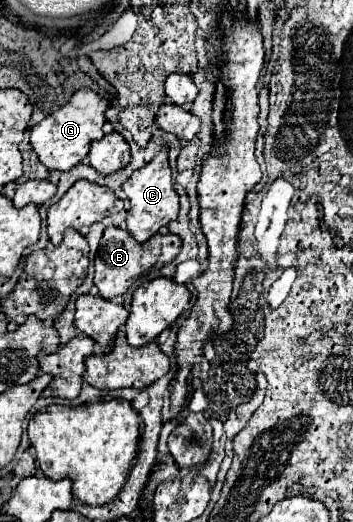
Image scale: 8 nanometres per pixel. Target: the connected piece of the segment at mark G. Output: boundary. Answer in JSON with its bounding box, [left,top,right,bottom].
[31,89,109,171]

